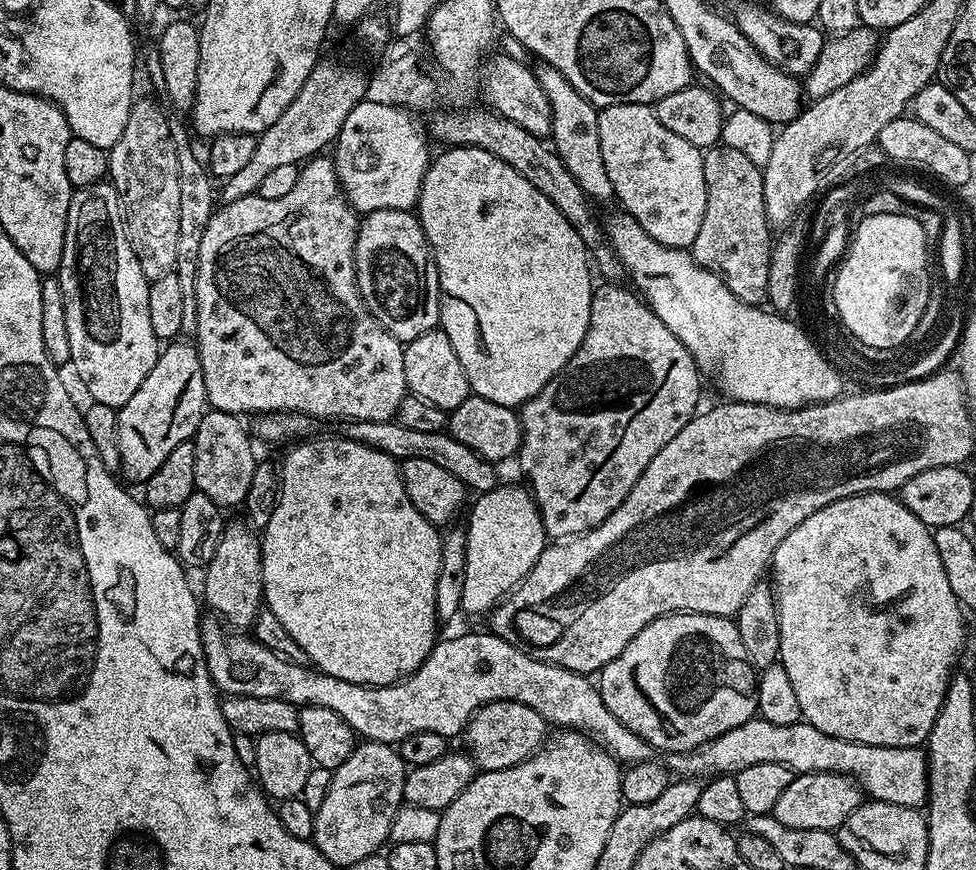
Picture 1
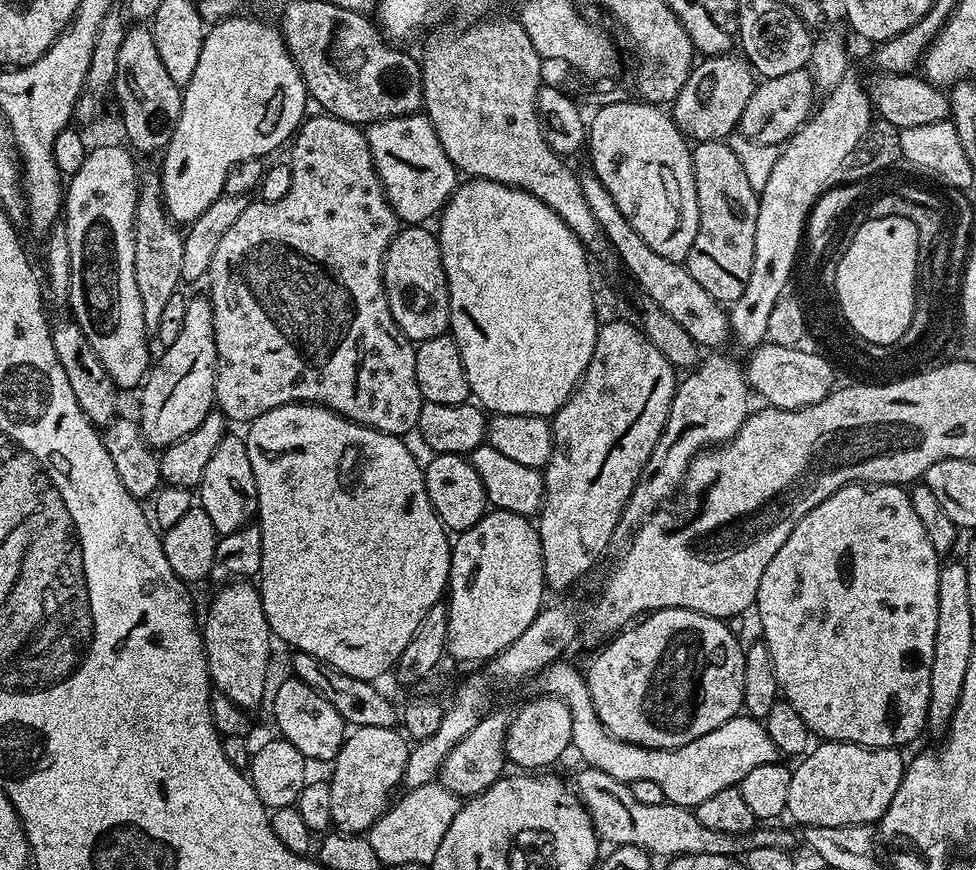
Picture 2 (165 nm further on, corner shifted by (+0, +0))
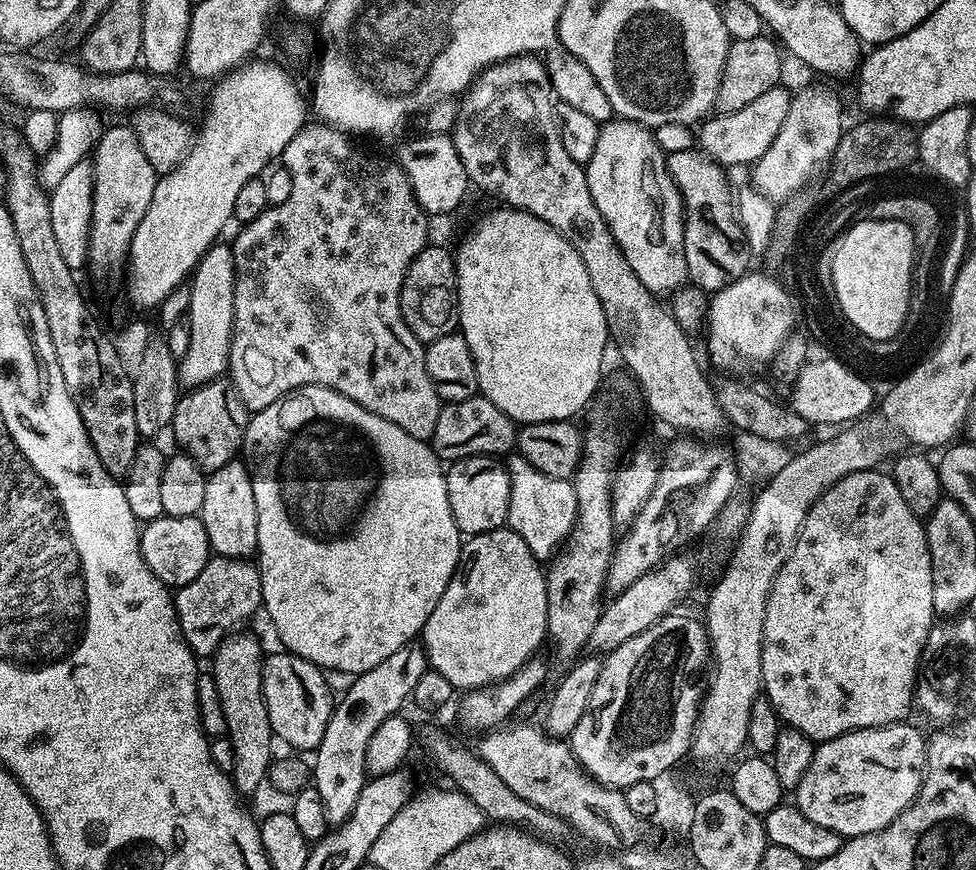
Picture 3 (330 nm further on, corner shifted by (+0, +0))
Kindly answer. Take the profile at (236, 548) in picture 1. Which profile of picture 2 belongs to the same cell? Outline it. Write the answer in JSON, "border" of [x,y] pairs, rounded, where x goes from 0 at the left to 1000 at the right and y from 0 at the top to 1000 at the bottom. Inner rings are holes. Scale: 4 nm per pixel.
{"border":[[[234,669],[228,672],[230,676],[221,686],[217,690],[217,695],[213,699],[213,709],[208,709],[207,713],[207,730],[209,733],[209,751],[213,757],[213,777],[217,782],[217,789],[220,794],[232,798],[232,802],[236,802],[236,807],[240,807],[244,813],[251,816],[259,816],[266,808],[272,808],[273,801],[277,795],[277,786],[275,791],[275,762],[279,759],[279,740],[281,741],[281,732],[279,729],[279,721],[275,717],[275,711],[273,710],[273,701],[268,701],[268,687],[266,686],[266,677],[261,670],[258,669]]]}

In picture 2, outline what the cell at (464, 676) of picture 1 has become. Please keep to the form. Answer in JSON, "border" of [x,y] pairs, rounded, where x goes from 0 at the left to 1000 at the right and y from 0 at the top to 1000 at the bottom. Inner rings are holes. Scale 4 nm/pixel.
{"border":[[[575,756],[559,764],[548,778],[547,785],[556,799],[571,800],[584,816],[586,860],[603,883],[617,885],[617,890],[625,890],[625,894],[638,901],[670,899],[678,907],[683,923],[712,931],[731,913],[758,902],[768,885],[782,878],[796,877],[797,866],[793,853],[789,853],[789,844],[780,829],[765,821],[755,821],[740,830],[736,839],[727,839],[727,844],[719,844],[719,848],[711,848],[711,853],[703,853],[703,857],[663,860],[637,853],[617,834],[605,802],[599,774],[580,760]]]}

